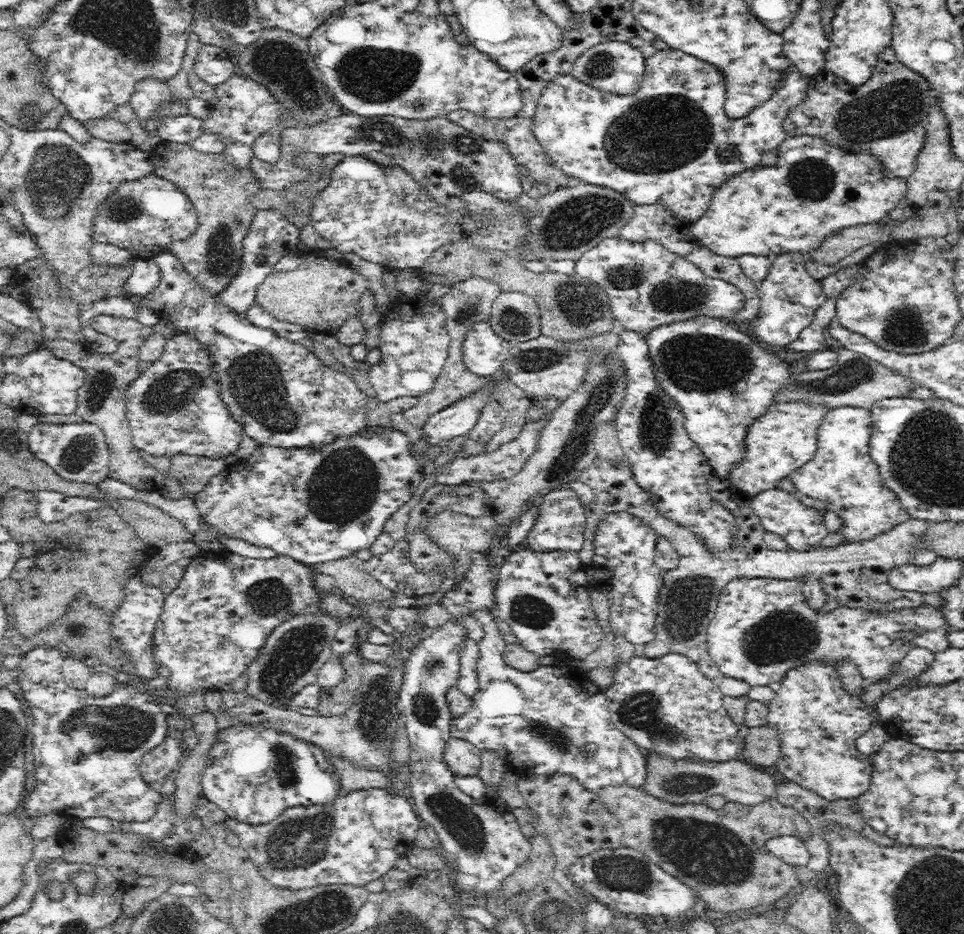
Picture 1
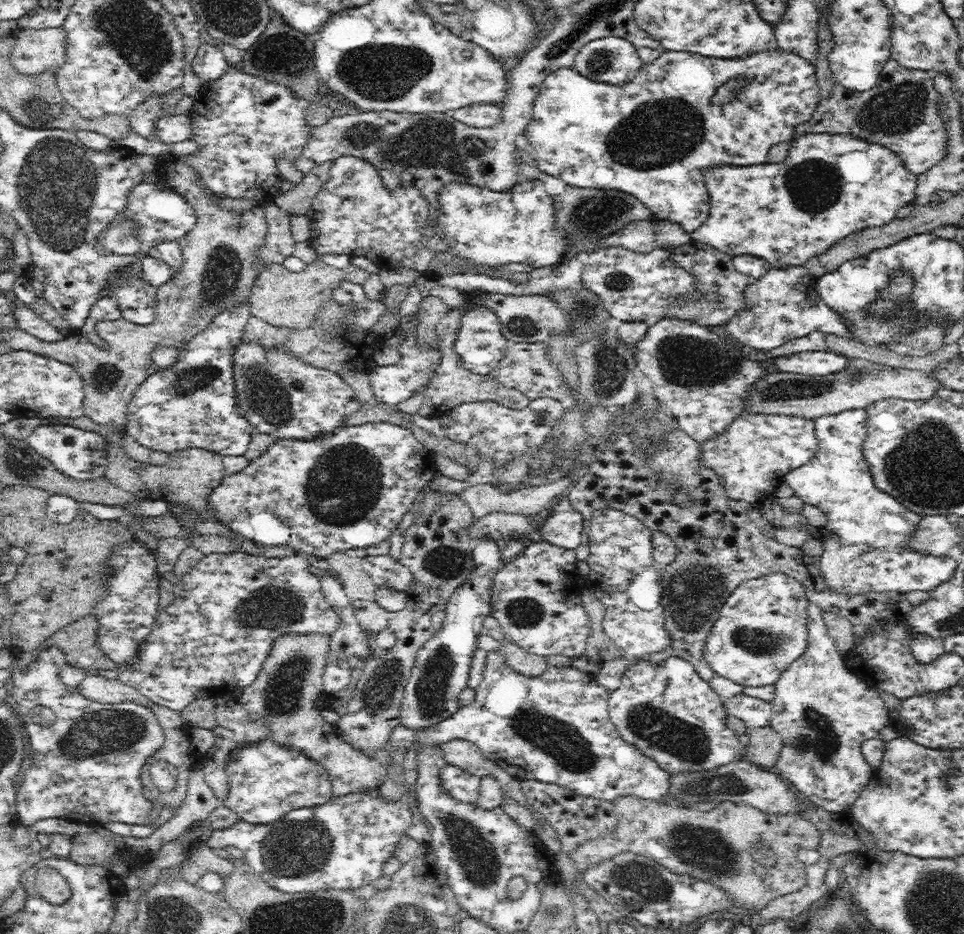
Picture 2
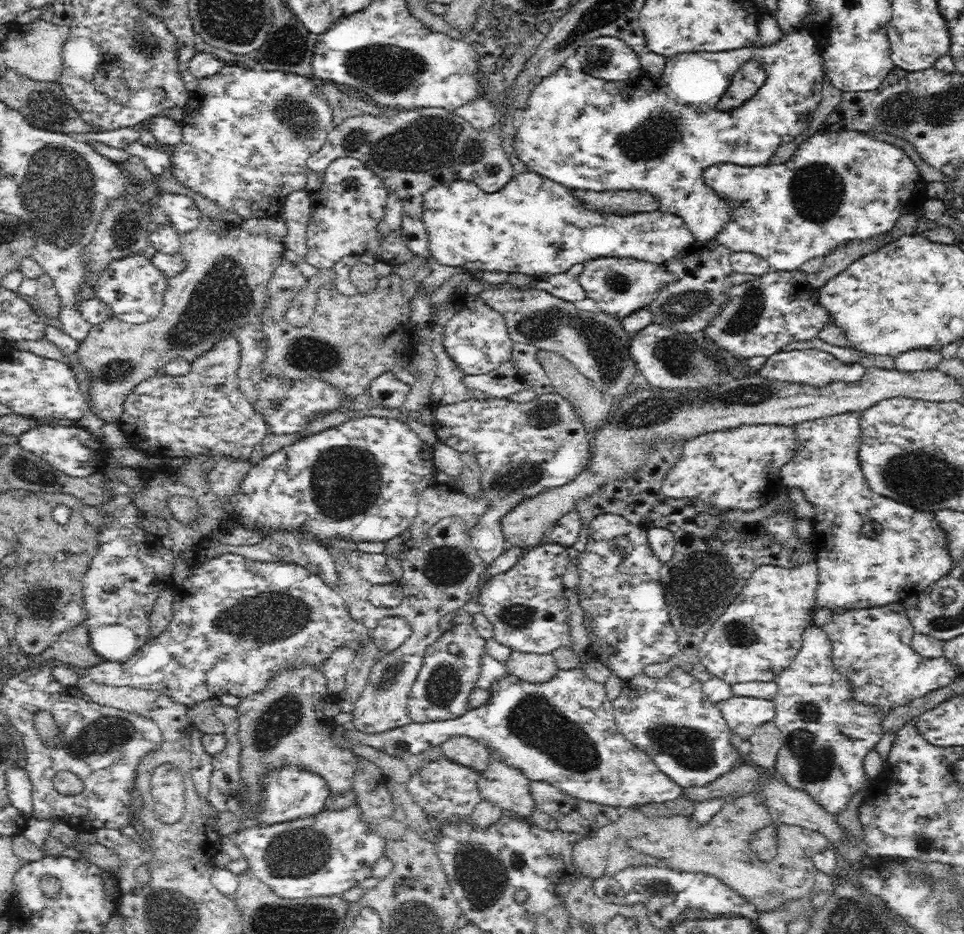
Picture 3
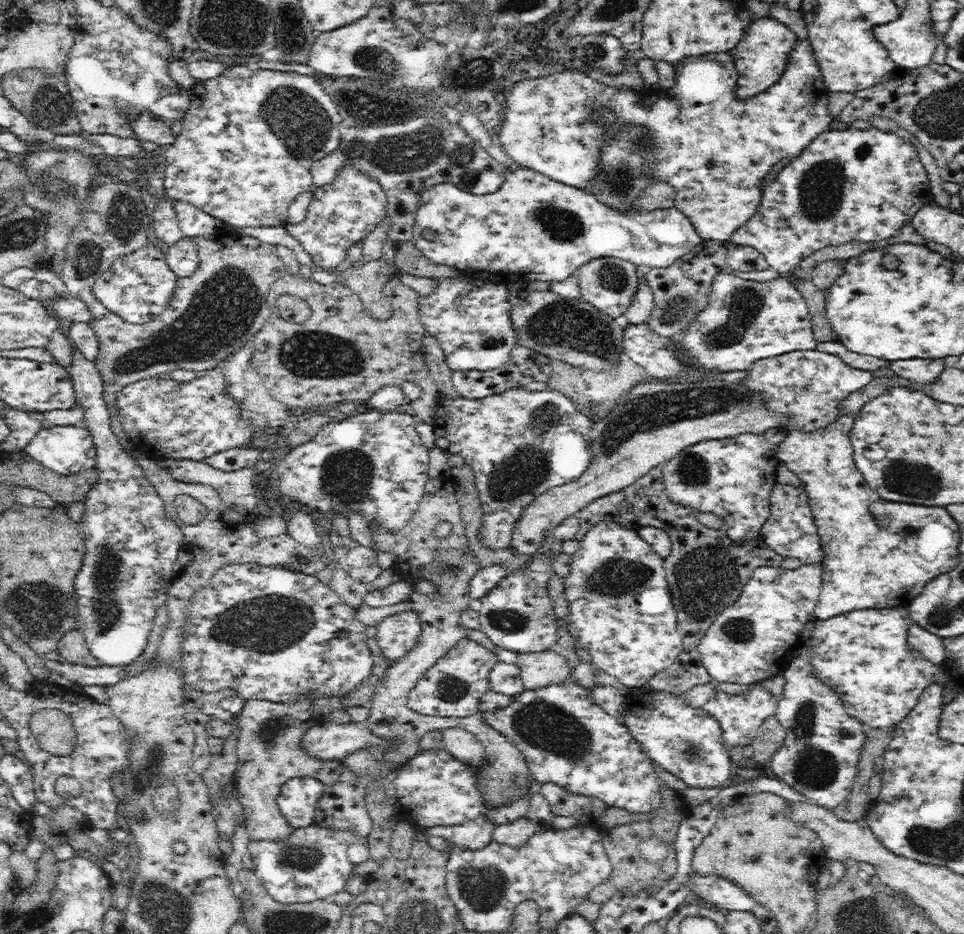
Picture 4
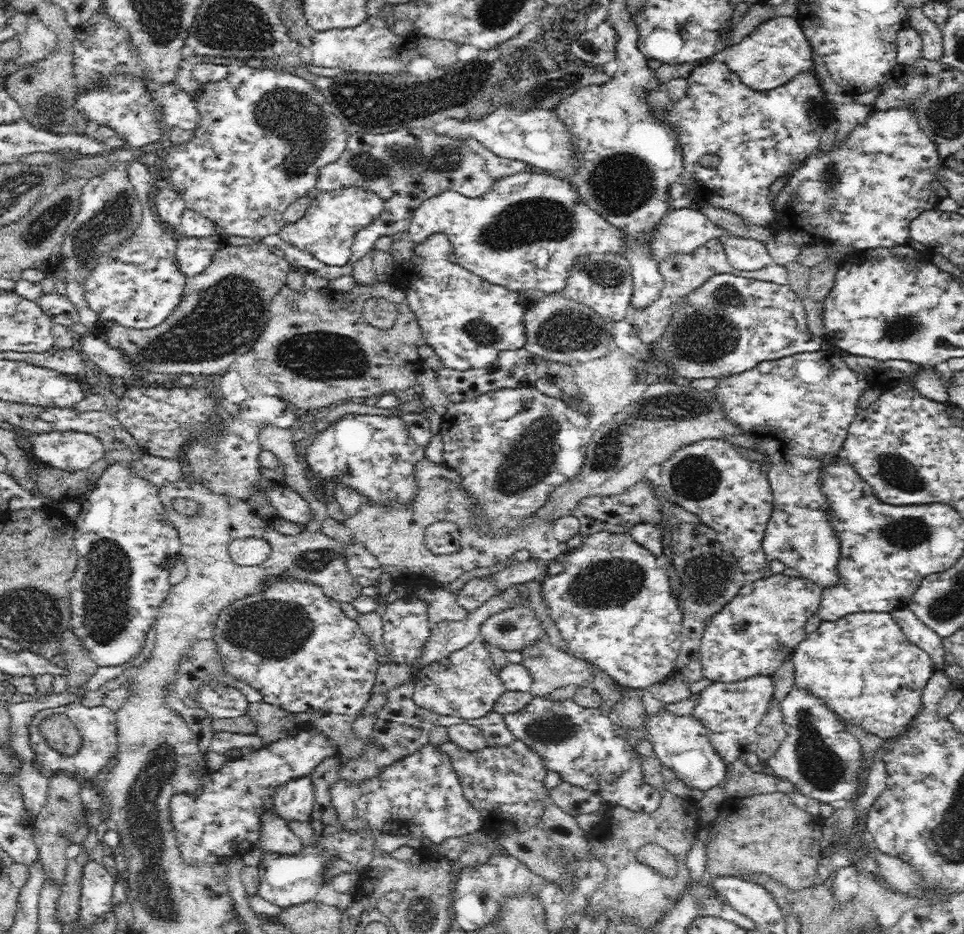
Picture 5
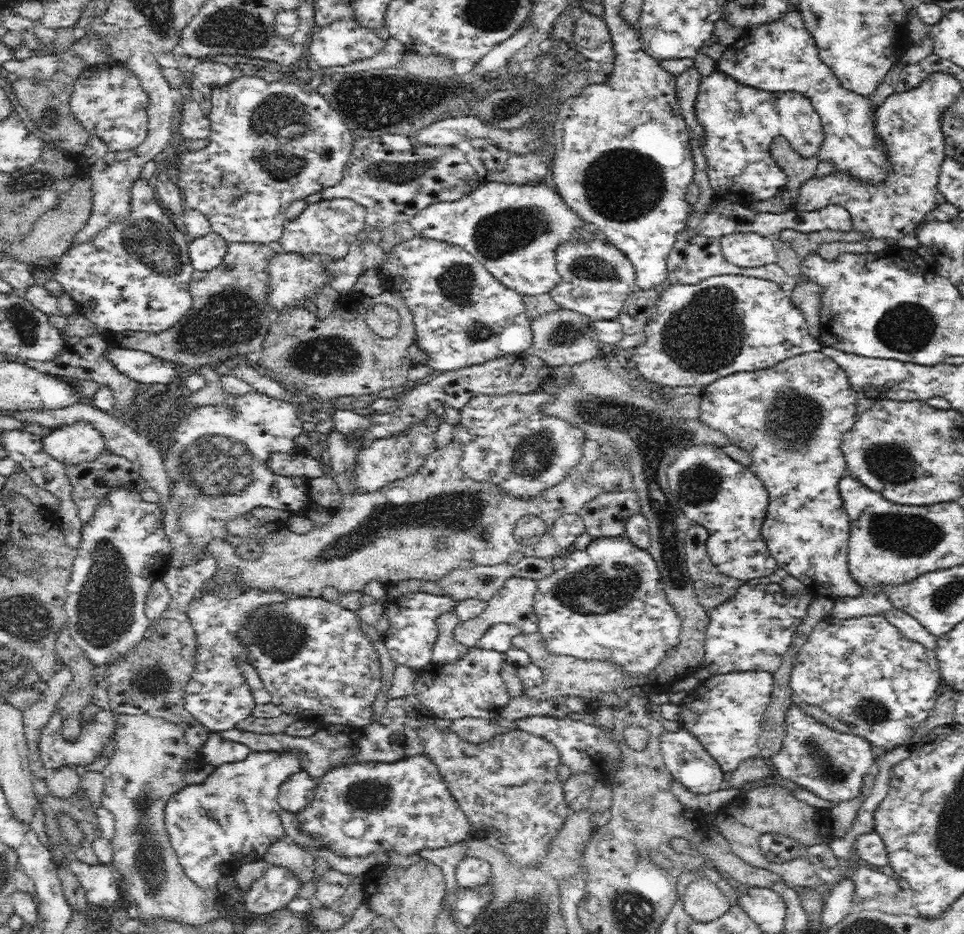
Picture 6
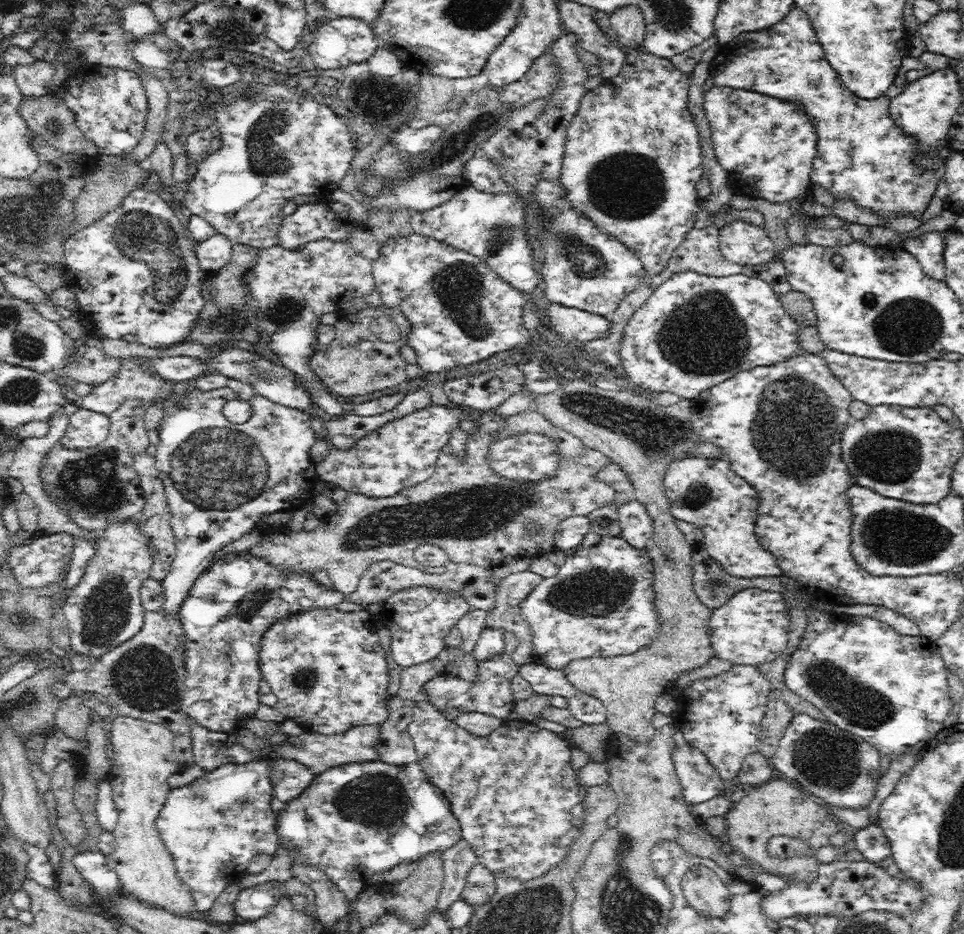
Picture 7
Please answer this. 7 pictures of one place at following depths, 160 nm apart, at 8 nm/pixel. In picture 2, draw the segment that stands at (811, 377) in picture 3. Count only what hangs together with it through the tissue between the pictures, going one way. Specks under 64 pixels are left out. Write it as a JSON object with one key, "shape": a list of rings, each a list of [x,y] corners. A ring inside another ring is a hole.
{"shape":[[[828,350],[825,352],[800,352],[800,354],[778,357],[773,361],[772,370],[796,372],[808,376],[826,375],[844,370],[846,363],[846,356]]]}

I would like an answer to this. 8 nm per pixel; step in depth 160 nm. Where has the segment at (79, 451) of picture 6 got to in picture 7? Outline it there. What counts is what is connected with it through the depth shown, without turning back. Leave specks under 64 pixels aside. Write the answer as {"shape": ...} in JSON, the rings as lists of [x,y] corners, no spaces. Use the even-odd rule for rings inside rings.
{"shape":[[[80,406],[68,417],[68,426],[62,438],[59,438],[58,445],[68,450],[82,451],[94,449],[108,438],[111,427],[108,416]]]}

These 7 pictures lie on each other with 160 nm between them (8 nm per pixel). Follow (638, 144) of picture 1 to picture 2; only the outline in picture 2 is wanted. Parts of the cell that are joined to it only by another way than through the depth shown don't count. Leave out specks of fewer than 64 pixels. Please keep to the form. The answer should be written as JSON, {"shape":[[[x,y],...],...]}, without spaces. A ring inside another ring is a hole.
{"shape":[[[779,49],[772,50],[772,52],[752,54],[742,58],[742,60],[707,58],[688,51],[662,50],[658,58],[643,63],[638,76],[635,76],[629,83],[624,84],[624,87],[594,82],[585,76],[580,76],[573,66],[564,67],[550,73],[545,78],[538,96],[536,96],[534,120],[528,124],[524,134],[528,136],[528,141],[531,144],[529,151],[535,157],[536,166],[545,173],[561,178],[567,185],[584,188],[618,189],[628,192],[628,194],[633,194],[645,204],[652,217],[679,224],[687,233],[691,233],[702,224],[702,221],[707,219],[709,212],[709,192],[704,182],[704,170],[714,166],[766,164],[770,148],[793,139],[795,126],[802,121],[807,121],[812,116],[820,96],[821,89],[817,85],[814,64],[808,64],[799,56],[789,54],[789,52],[782,52]],[[730,80],[740,80],[741,85],[735,88],[731,99],[727,100],[726,104],[715,104],[713,97],[717,94],[718,88],[724,86]]]}

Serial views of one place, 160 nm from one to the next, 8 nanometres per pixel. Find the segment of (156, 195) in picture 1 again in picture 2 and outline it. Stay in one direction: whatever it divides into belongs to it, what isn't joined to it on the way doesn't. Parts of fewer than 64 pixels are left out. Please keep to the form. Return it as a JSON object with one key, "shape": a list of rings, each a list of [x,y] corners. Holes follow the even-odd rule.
{"shape":[[[142,181],[130,188],[119,218],[123,218],[123,222],[127,222],[135,228],[135,239],[139,242],[139,250],[147,253],[158,242],[180,240],[197,223],[194,209],[185,196],[176,192],[164,181],[158,183]]]}

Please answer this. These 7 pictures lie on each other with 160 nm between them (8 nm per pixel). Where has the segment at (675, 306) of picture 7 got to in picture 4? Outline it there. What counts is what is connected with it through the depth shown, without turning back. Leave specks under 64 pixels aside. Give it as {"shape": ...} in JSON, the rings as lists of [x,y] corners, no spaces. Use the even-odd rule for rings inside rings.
{"shape":[[[731,272],[716,275],[709,306],[698,316],[690,330],[678,339],[678,342],[693,363],[702,367],[704,371],[714,371],[714,373],[728,372],[728,370],[748,371],[757,360],[786,352],[814,350],[818,343],[813,334],[811,315],[803,294],[794,287],[786,275],[766,282],[757,282],[744,280]]]}

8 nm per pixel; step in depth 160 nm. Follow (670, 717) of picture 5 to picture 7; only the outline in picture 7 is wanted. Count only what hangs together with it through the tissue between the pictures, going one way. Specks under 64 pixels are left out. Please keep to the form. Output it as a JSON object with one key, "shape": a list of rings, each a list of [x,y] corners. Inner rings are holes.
{"shape":[[[688,742],[681,745],[675,743],[670,756],[689,807],[720,796],[726,788],[727,782],[722,780],[718,769],[694,745]]]}

